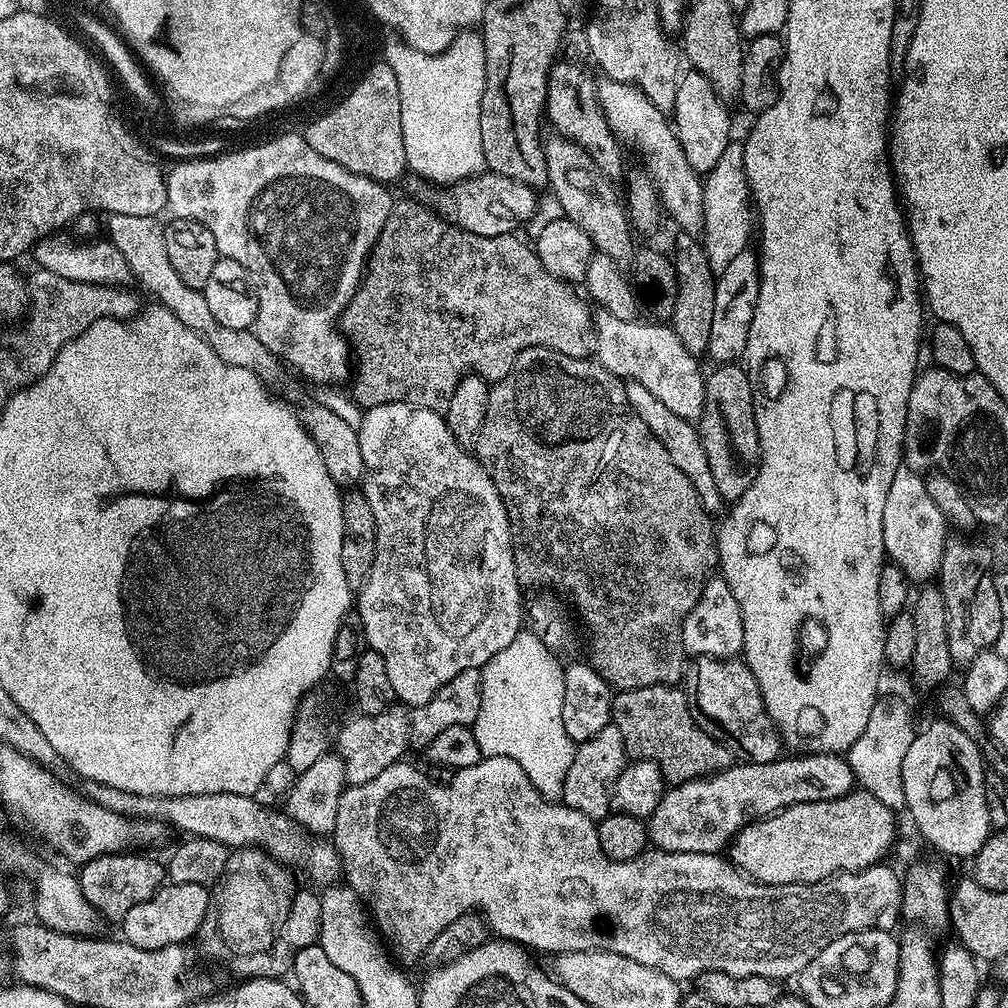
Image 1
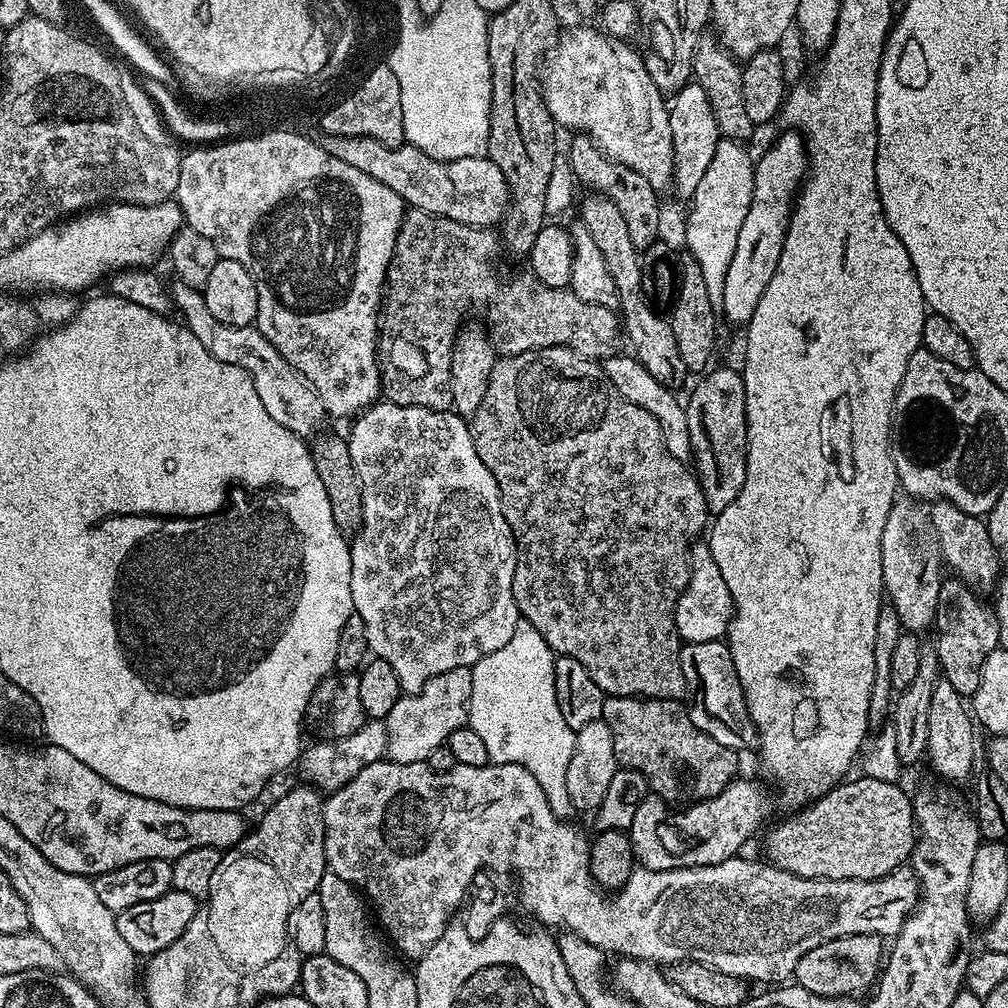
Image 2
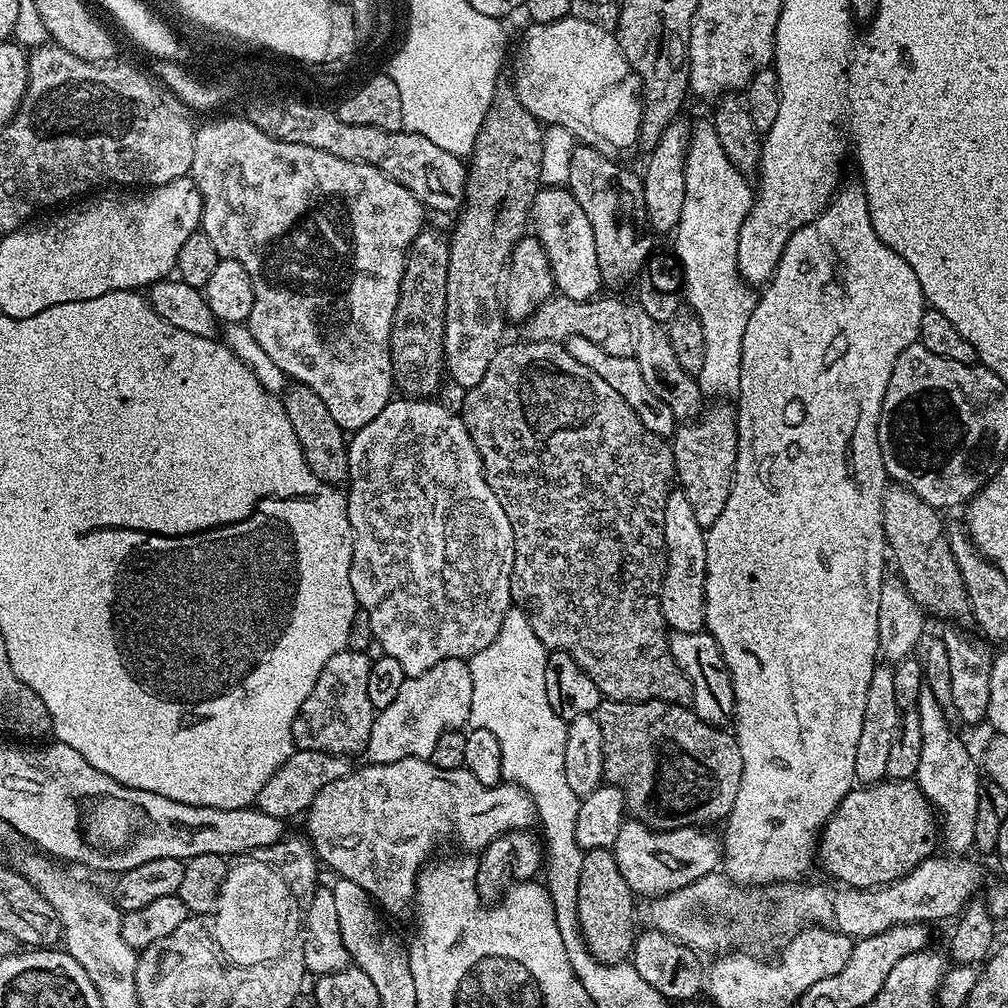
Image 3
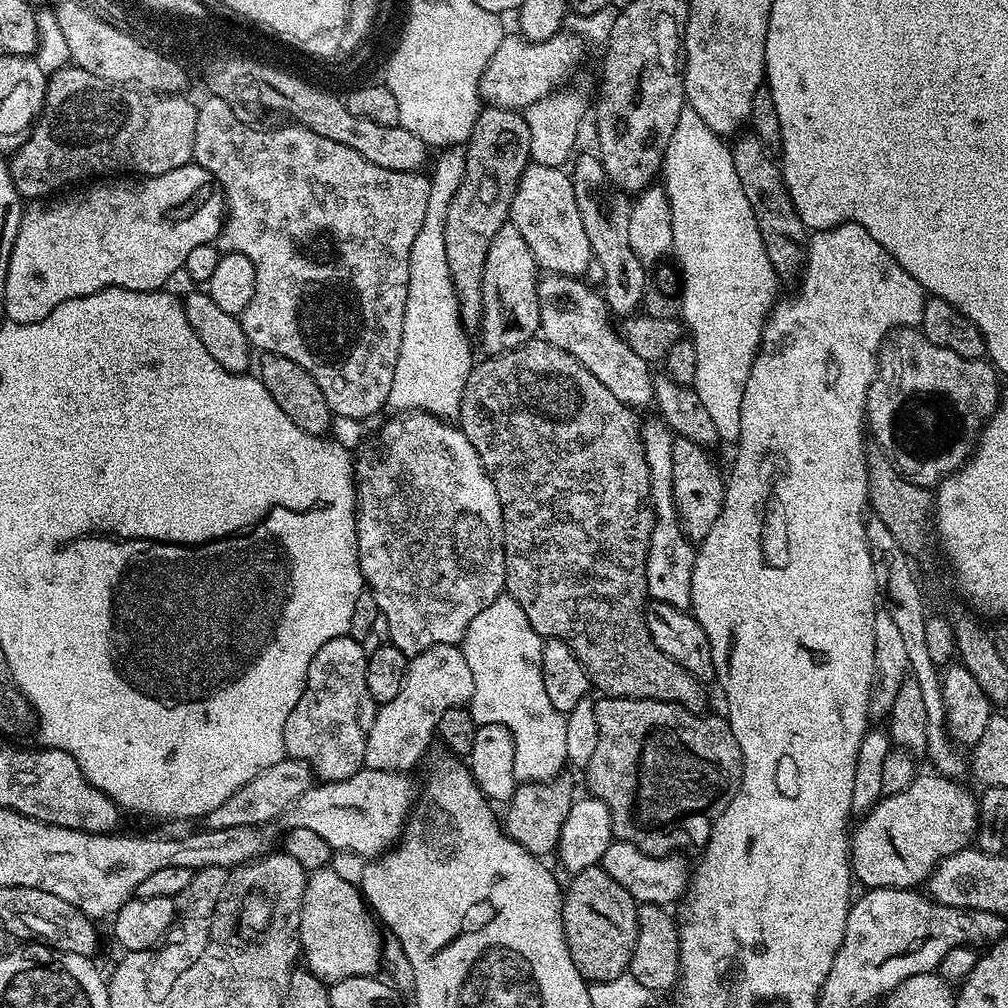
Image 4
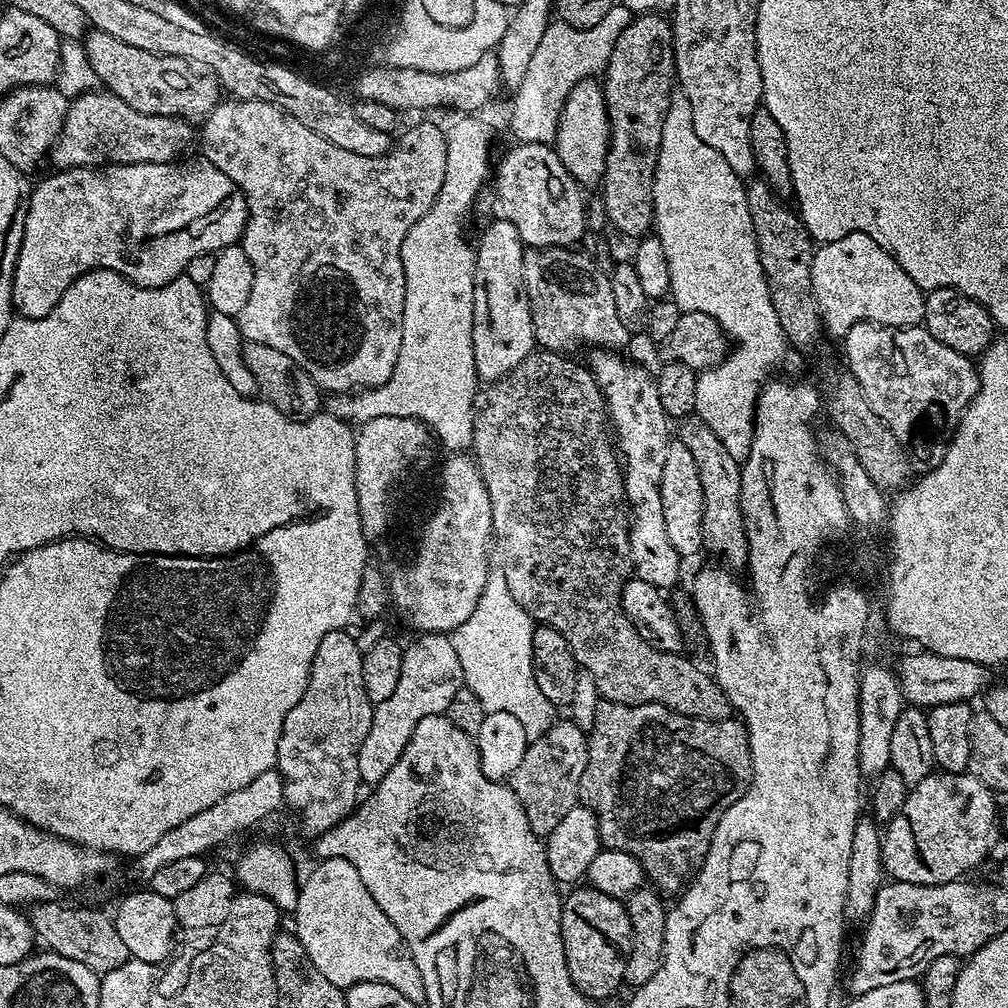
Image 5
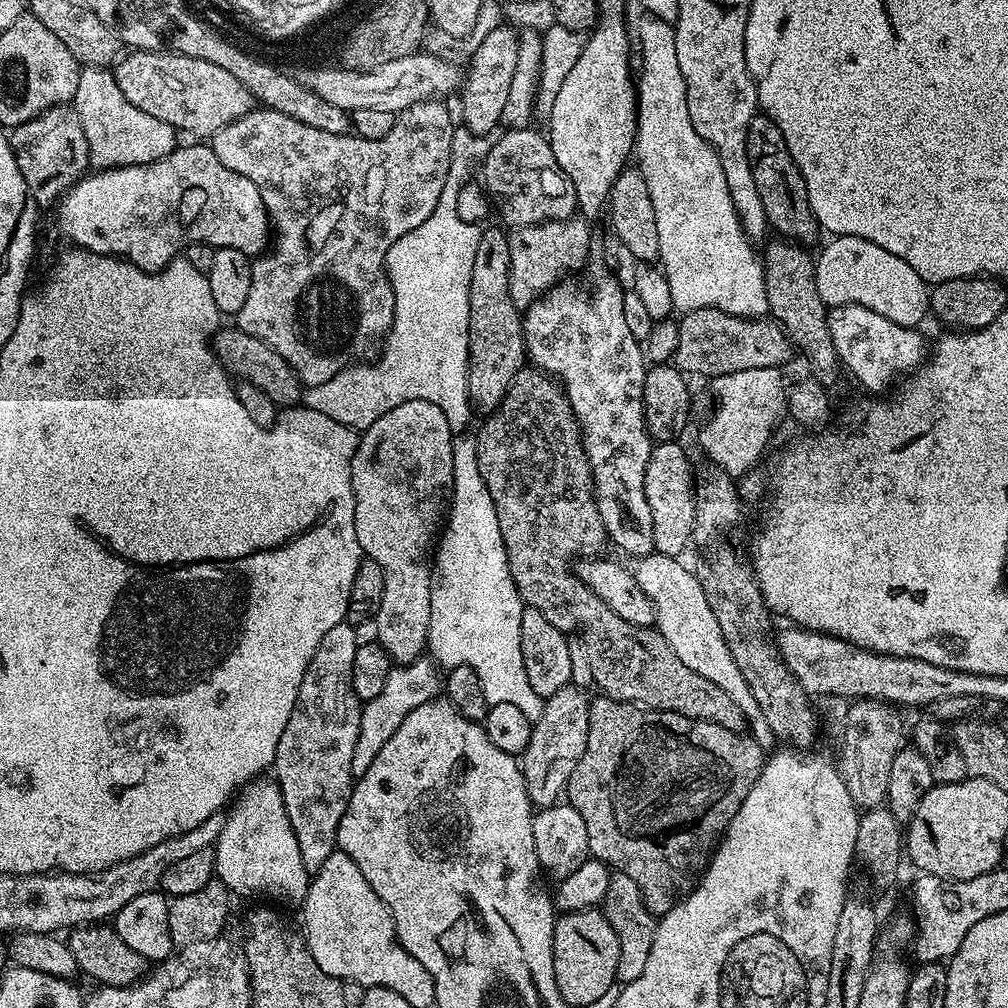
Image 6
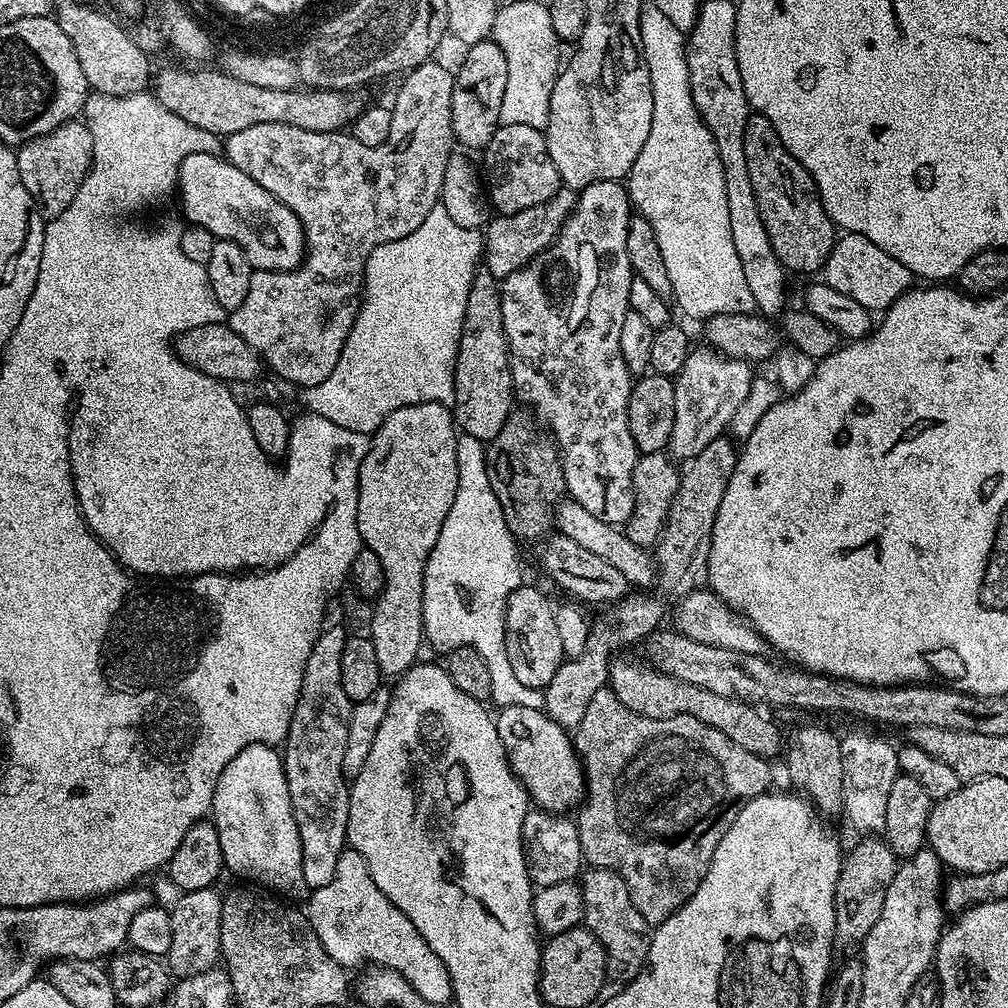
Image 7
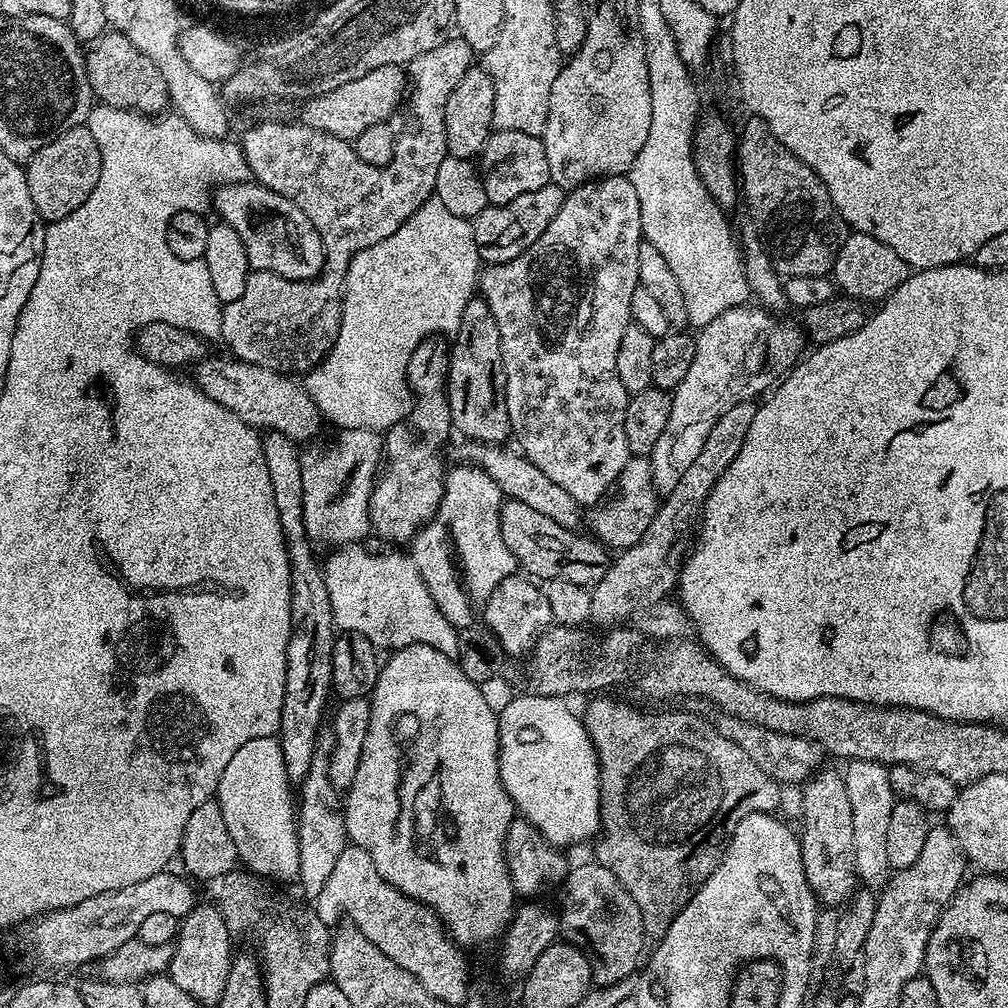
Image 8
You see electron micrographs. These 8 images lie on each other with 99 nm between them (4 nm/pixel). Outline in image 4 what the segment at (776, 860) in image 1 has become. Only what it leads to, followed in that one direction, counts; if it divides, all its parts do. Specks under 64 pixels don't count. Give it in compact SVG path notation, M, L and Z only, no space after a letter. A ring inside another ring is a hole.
M917 775L906 790L881 798L862 816L861 824L851 829L852 875L864 883L865 889L919 889L940 861L975 841L977 797L962 788L957 779L931 775Z

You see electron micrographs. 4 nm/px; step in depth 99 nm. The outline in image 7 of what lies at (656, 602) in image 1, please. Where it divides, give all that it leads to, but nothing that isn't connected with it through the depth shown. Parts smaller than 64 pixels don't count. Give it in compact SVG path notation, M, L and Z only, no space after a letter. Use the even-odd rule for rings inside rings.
M509 419L497 436L487 441L484 453L486 474L513 537L520 542L539 541L549 531L547 528L554 524L553 513L548 513L548 503L559 501L565 495L564 471L555 443L550 442L539 427L531 428L516 419ZM620 658L611 661L608 670L608 684L612 692L620 701L630 710L634 710L638 714L642 714L646 718L670 718L671 716L689 716L690 718L698 718L698 722L706 722L706 726L714 726L714 730L722 730L722 734L726 734L726 738L730 738L730 742L734 742L738 746L742 746L742 750L750 750L750 754L756 754L765 758L772 758L776 751L781 751L782 736L780 740L780 732L776 729L776 724L768 716L763 716L763 711L757 710L753 705L746 704L742 700L731 700L722 694L710 694L710 690L702 690L702 686L694 686L685 680L679 680L673 676L667 676L661 672L657 672L655 668L644 664L627 664Z

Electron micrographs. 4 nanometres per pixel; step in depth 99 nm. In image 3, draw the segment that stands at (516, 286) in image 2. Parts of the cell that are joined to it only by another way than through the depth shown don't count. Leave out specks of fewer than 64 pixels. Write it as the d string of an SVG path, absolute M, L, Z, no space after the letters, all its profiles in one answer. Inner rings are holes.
M421 230L408 247L398 310L392 323L392 374L394 384L408 398L432 398L440 388L444 363L444 315L449 241L440 232ZM559 294L553 295L551 300L538 306L534 314L523 321L523 339L537 344L543 340L566 342L572 336L581 336L594 342L594 346L602 346L606 354L614 354L618 358L635 357L636 330L633 317L628 317L628 308L622 301L603 296L590 300L571 300Z

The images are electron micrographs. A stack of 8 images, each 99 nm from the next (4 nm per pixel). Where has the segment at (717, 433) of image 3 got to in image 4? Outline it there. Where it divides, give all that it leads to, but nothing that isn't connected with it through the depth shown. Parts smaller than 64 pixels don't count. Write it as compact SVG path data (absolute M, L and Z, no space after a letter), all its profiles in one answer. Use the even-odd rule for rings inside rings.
M673 439L674 454L674 506L680 516L680 525L685 536L699 542L710 534L710 526L718 522L718 514L724 508L725 477L720 477L720 468L708 457L709 449L689 440Z

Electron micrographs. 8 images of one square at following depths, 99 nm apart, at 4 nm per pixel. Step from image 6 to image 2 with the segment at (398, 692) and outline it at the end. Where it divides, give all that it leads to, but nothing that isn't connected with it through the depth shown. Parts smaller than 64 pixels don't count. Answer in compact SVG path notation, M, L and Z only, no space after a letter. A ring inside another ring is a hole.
M459 668L430 678L422 690L401 695L400 700L394 702L394 710L383 719L388 735L387 759L394 764L422 764L434 750L445 747L450 734L468 723L471 685L472 669Z

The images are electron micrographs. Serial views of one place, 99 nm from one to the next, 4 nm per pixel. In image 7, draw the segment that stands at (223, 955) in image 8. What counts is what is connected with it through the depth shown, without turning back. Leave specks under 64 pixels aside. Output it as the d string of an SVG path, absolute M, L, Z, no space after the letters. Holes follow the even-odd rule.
M215 887L194 890L177 895L176 905L170 911L170 950L166 963L176 978L193 976L217 967L220 955L220 923L222 922L222 896Z

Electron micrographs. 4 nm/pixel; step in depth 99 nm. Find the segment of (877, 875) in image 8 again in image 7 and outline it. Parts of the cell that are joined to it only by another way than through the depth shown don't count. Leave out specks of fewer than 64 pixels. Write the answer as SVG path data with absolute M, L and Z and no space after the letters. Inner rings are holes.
M852 732L841 739L842 750L842 802L843 819L852 823L856 834L880 834L886 822L886 801L890 799L890 786L896 780L900 767L896 757L897 745L880 736L863 736Z

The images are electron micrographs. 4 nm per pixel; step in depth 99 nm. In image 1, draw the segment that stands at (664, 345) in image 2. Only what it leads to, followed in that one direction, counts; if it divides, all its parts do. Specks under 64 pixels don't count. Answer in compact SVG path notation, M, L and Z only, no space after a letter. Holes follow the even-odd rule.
M552 134L549 140L547 137L543 141L542 147L546 158L547 187L551 195L556 196L562 204L564 215L570 222L586 230L595 251L606 254L606 258L616 261L617 265L627 265L634 255L634 228L629 223L621 193L616 193L617 185L604 176L602 170L598 170L594 158L590 158L590 154L586 154L586 150L582 150L582 146L578 146L573 140Z

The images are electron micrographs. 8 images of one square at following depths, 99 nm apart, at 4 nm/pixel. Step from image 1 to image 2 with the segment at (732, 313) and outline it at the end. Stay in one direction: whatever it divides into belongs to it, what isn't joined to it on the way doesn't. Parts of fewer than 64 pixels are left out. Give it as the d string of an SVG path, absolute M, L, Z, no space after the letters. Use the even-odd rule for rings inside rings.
M784 130L761 154L760 160L758 156L755 161L750 210L746 210L742 230L738 230L738 242L734 242L734 258L730 258L730 270L726 270L726 286L722 286L719 303L723 319L725 316L732 324L747 325L758 307L758 298L762 298L770 278L774 278L774 270L784 245L784 232L792 217L792 205L806 179L807 170L804 138L795 130Z

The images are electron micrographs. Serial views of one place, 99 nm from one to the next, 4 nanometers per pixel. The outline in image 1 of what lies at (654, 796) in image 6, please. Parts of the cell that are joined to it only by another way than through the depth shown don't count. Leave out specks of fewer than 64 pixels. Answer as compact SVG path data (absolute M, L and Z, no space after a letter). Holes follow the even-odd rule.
M670 684L620 690L612 697L612 723L622 730L625 753L632 760L652 760L669 785L713 776L732 767L731 750L698 726L685 689Z

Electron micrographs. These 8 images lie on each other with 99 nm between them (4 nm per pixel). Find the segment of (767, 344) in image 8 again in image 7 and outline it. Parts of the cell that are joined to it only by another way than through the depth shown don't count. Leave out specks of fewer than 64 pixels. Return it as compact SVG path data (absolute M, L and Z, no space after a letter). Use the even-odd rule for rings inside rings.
M701 346L689 351L682 370L674 378L674 430L667 447L673 460L693 460L731 425L738 406L752 389L752 368L749 361L732 360L715 348Z

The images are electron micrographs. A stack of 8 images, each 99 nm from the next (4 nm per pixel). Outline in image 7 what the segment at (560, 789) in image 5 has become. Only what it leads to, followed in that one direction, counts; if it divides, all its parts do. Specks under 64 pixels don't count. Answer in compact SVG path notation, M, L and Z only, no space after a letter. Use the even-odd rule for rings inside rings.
M636 590L631 594L623 596L620 600L615 601L607 609L608 612L601 620L592 620L588 637L586 638L586 650L582 650L582 654L574 660L565 659L560 665L558 674L554 674L554 678L548 684L548 687L543 689L544 707L543 711L547 712L548 717L554 722L558 722L566 730L575 730L582 722L582 714L586 714L586 705L590 702L590 698L594 698L594 694L598 694L598 690L602 690L608 684L608 670L610 661L619 648L624 648L627 644L636 644L639 640L647 641L661 627L660 619L665 619L666 608L664 608L656 596L647 596L647 591Z

